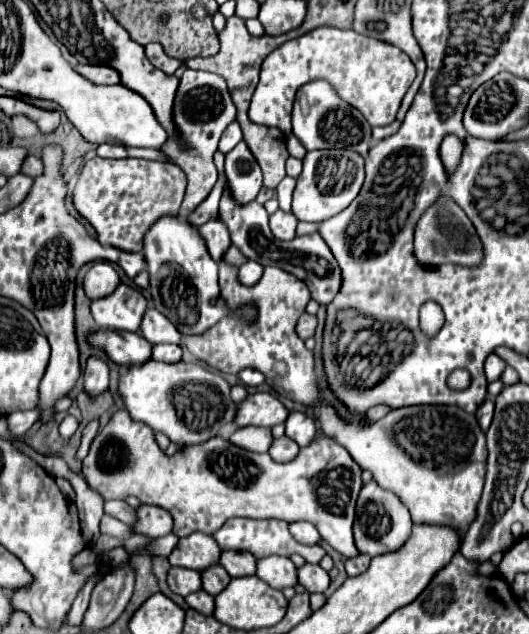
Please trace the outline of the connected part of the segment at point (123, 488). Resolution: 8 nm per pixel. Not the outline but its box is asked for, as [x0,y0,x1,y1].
[82,407,362,557]

